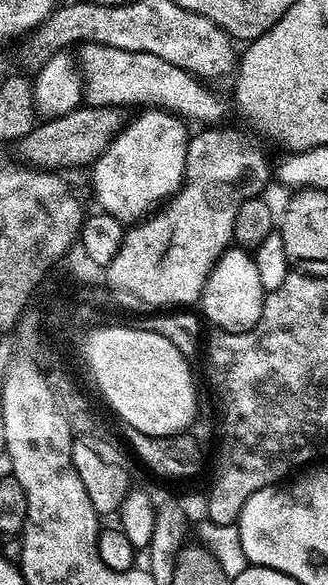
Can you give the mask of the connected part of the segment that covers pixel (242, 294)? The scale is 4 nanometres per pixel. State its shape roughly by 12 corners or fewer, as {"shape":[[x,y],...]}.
{"shape":[[232,245],[208,275],[198,307],[230,335],[262,317],[255,258]]}

